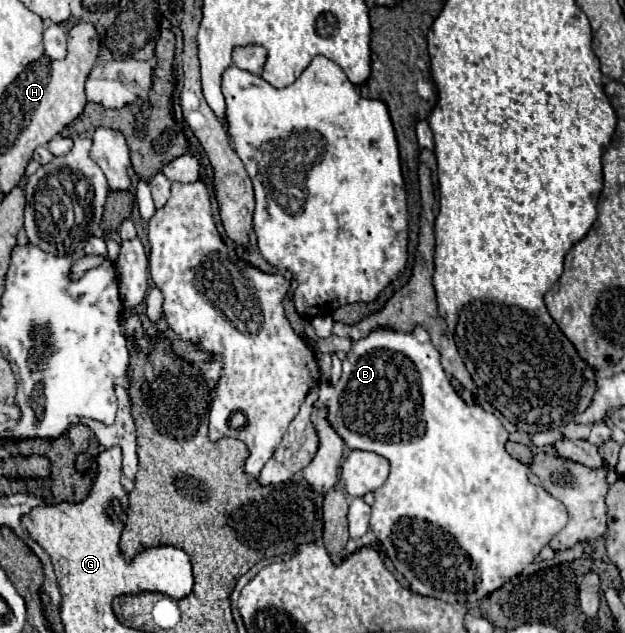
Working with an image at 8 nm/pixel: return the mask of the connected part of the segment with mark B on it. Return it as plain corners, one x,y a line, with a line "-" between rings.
416,326
416,328
412,328
410,332
398,332
398,330
392,330
392,328
374,328
366,338
360,338
360,340
356,340
354,344
352,344
352,350
346,354
346,358
342,360
342,376
340,376
340,380
336,382
336,384
330,384
330,382
322,382
320,384
320,394
318,394
318,400
314,402
314,408
320,408
320,406
326,406
328,408
328,422
332,424
332,428
334,428
334,432
344,440
344,444
352,450
352,448
358,448
358,450
368,450
368,452
374,452
374,454
380,454
380,456
384,456
388,462
390,462
390,476
388,476
388,480
386,480
386,484
384,486
380,486
376,492
374,492
374,504
372,504
372,516
370,516
370,530
374,532
374,536
376,536
376,540
386,548
386,554
388,554
388,558
392,560
392,564
394,564
394,568
400,572
400,574
404,574
404,578
412,584
412,592
416,592
416,594
422,594
422,596
434,596
434,598
438,598
438,600
444,600
444,602
462,602
462,604
474,604
476,600
482,600
484,596
488,596
488,594
492,594
494,590
498,590
502,584
506,584
510,578
514,578
514,576
518,576
528,564
532,564
532,560
538,556
538,552
552,540
552,536
556,536
562,528
564,528
564,524
568,522
568,514
566,514
566,508
564,508
564,504
560,502
560,500
556,500
554,496
550,496
548,492
544,492
542,490
542,486
536,486
536,484
532,484
530,480
528,480
528,466
524,466
522,462
518,462
516,458
512,458
506,450
504,450
504,444
506,444
506,440
508,440
508,432
504,430
504,426
502,426
502,422
494,416
494,414
490,414
490,412
486,412
482,406
466,406
464,404
464,400
454,392
454,388
450,386
450,380
446,378
446,372
444,372
444,368
442,368
442,364
440,364
440,354
438,354
438,350
432,346
432,342
430,342
430,336
428,336
428,332
422,328
422,326

